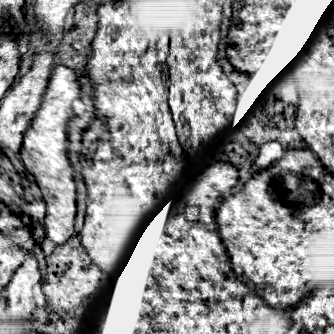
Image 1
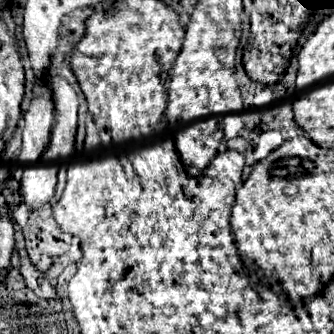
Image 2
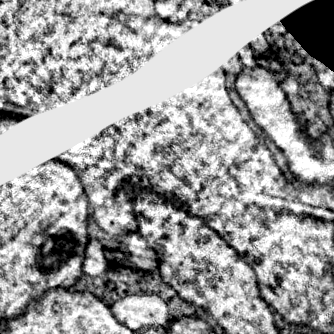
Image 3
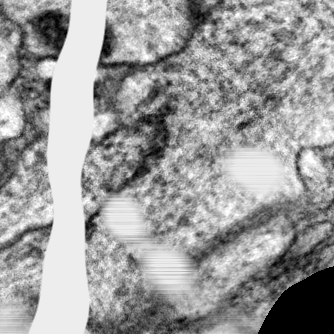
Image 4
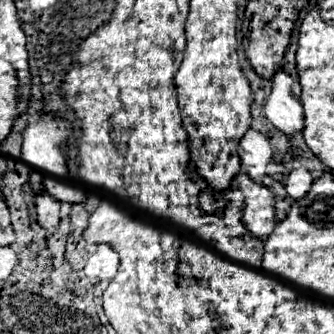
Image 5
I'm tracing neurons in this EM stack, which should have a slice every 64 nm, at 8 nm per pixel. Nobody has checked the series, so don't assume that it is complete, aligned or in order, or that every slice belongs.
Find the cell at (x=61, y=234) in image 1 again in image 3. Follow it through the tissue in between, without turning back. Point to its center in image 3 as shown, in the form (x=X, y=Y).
(x=318, y=162)

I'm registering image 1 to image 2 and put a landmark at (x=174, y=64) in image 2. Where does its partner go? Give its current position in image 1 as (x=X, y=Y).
(x=165, y=52)

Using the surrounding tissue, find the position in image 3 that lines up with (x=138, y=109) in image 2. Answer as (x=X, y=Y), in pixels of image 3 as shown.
(x=243, y=218)

